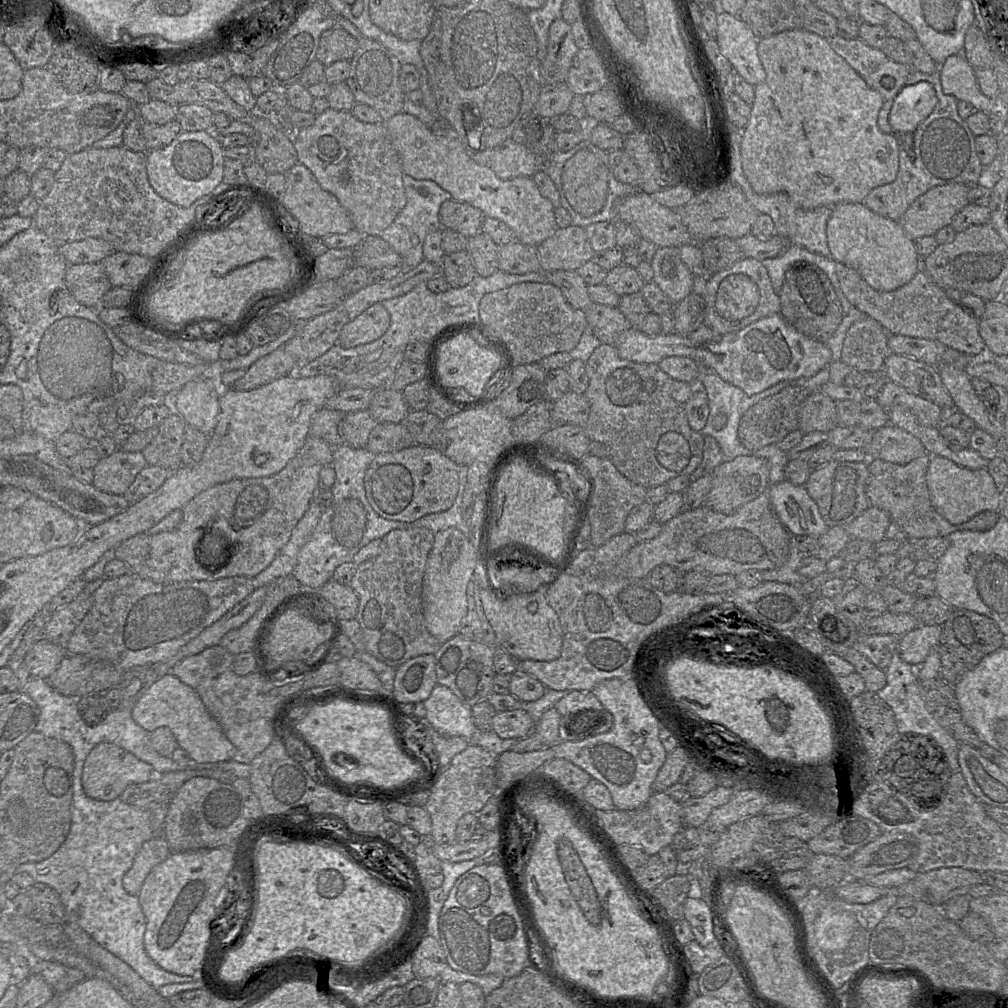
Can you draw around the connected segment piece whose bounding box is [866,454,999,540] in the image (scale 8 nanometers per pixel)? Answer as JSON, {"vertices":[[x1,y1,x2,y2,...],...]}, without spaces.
{"vertices":[[926,454,904,465,881,459,868,459,869,476,866,483,866,495,870,505,885,510,892,521,904,530,908,540,946,537,956,531,986,531,993,528,999,519,997,511,983,511,967,522,951,524,935,510,926,481,930,458,931,455]]}

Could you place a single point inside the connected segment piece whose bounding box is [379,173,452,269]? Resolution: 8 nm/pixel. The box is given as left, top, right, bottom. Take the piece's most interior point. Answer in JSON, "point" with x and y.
{"point":[420,216]}

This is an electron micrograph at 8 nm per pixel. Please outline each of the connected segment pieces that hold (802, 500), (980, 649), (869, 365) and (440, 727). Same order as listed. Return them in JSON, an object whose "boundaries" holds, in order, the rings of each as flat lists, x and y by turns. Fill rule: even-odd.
{"boundaries":[[[783,480,770,485,766,494,776,517,791,535,820,537,829,528,805,485]],[[954,609,948,620,942,625,942,632,937,644,940,657,938,679,955,686,985,656,1004,645,1006,645,1006,638,992,619,970,610]],[[867,317,857,321,847,331,840,360,860,372,883,371,886,357,892,354,887,345,888,337,886,330,875,319]],[[437,684,423,704,426,721,441,735,470,739,475,733,471,707,463,704,446,686]]]}

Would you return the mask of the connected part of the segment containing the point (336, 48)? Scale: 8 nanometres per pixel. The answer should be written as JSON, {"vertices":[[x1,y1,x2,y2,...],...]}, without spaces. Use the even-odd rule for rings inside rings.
{"vertices":[[335,26,321,34,316,60,325,67,339,60,350,61,358,40,341,27]]}

